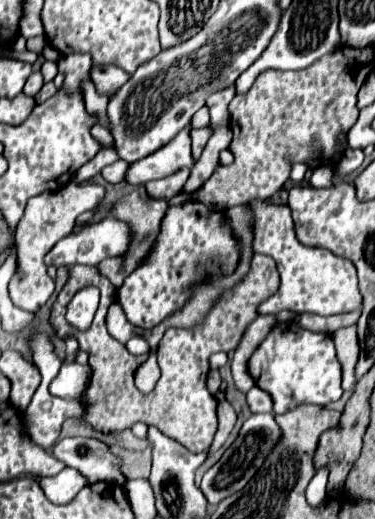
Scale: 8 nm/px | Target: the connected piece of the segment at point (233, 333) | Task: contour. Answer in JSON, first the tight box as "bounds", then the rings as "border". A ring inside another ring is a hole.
{"bounds":[51,254,279,452],"border":[[[255,254],[251,260],[251,270],[245,276],[245,280],[235,286],[231,292],[227,292],[215,308],[207,314],[207,318],[191,330],[181,328],[169,328],[159,344],[159,366],[161,366],[161,380],[159,386],[151,394],[141,394],[133,384],[135,370],[147,360],[145,356],[133,356],[121,342],[117,342],[113,336],[109,336],[105,328],[105,314],[107,308],[115,300],[115,286],[99,274],[97,266],[83,266],[77,264],[69,272],[69,280],[59,292],[57,300],[51,306],[51,323],[57,336],[65,339],[69,335],[75,336],[81,350],[89,354],[91,362],[91,382],[85,390],[87,398],[87,414],[85,420],[91,422],[101,432],[119,432],[125,428],[131,428],[133,422],[145,422],[157,426],[165,436],[177,440],[191,452],[205,452],[213,436],[217,432],[217,400],[207,390],[207,366],[209,356],[213,352],[231,352],[239,346],[245,328],[257,318],[257,308],[261,302],[265,302],[273,292],[279,288],[279,272],[275,266],[275,260],[265,254]],[[85,286],[97,286],[101,290],[101,304],[95,314],[95,320],[89,330],[79,332],[65,322],[65,304],[75,296],[77,290]]]}

